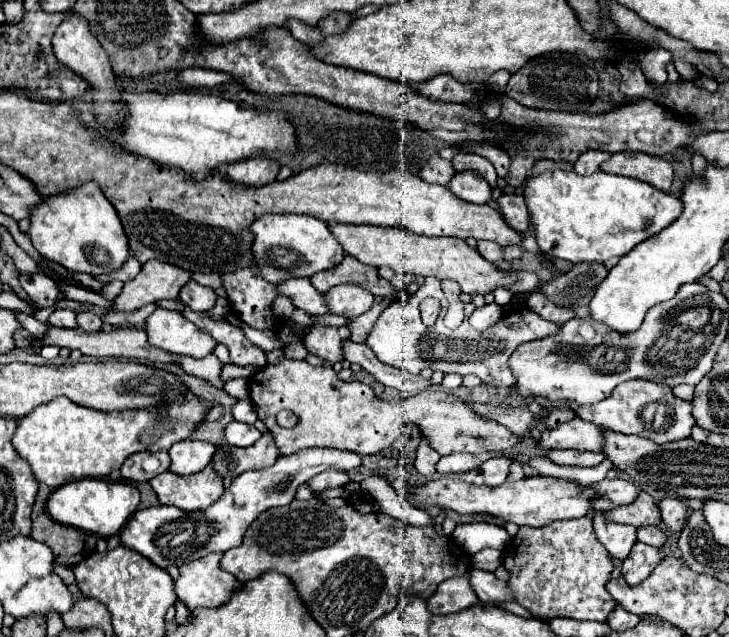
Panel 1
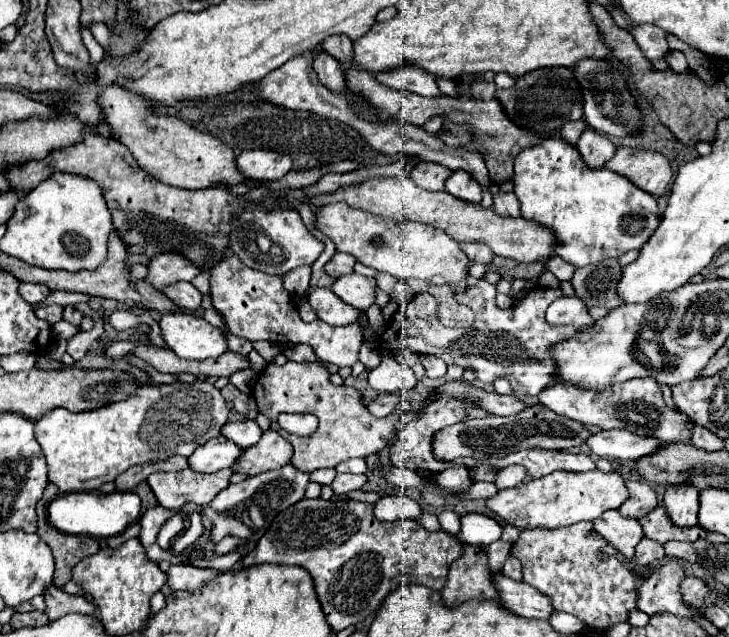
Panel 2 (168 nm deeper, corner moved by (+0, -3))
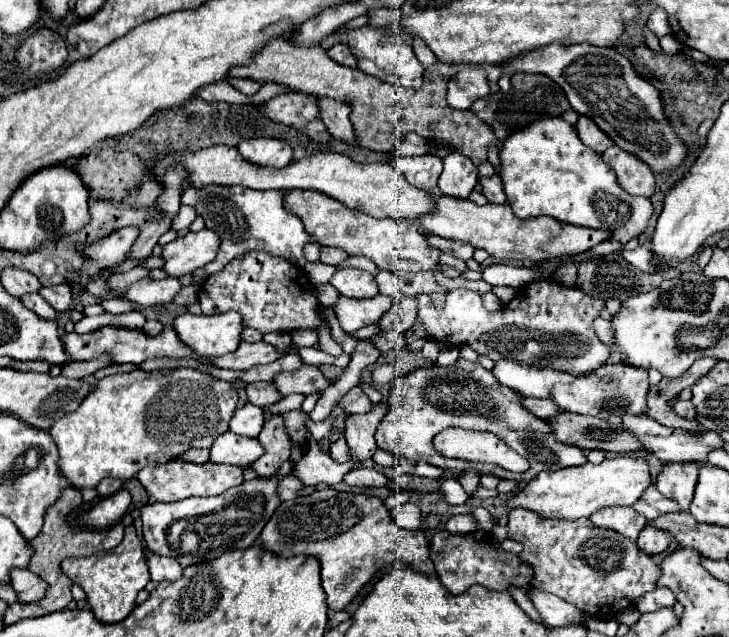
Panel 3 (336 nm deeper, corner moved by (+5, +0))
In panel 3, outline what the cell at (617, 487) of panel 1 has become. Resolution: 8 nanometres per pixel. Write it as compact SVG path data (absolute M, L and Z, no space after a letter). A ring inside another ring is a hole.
M650 485L650 489L646 489L646 493L642 493L642 497L632 507L634 507L634 511L642 513L646 519L656 519L664 513L680 511L678 503L674 503L672 499L660 495L654 485Z

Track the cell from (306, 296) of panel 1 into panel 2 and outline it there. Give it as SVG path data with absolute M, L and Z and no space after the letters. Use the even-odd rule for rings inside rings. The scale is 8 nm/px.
M309 288L309 302L311 308L317 312L317 316L331 326L355 324L361 322L363 316L363 310L345 304L329 288Z

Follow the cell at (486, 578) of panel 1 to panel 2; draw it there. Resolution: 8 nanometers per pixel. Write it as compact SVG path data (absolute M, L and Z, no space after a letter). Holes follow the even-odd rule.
M495 574L495 586L499 590L499 598L503 600L505 608L519 616L549 620L551 614L555 612L551 600L525 582L515 582L507 576Z

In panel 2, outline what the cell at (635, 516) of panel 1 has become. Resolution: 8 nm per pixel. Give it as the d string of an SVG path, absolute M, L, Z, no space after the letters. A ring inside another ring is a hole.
M659 506L655 508L655 512L649 512L647 516L639 518L641 526L643 526L643 532L647 538L651 540L657 540L661 544L665 542L671 542L671 540L687 540L687 542L695 542L697 538L703 538L707 536L707 532L701 528L701 526L693 526L693 528L681 528L681 526L675 526L671 522L671 518L667 516L665 508Z

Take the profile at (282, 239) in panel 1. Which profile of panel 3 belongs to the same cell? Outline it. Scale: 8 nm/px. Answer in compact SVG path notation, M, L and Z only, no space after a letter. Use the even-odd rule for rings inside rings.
M188 185L186 191L182 193L182 203L194 205L196 213L204 217L206 229L212 229L214 233L218 233L222 241L216 253L216 259L194 273L196 283L200 279L206 279L218 273L228 261L242 257L244 253L250 253L250 251L270 253L272 257L282 257L292 265L298 265L300 269L306 267L304 247L312 241L312 237L306 233L302 221L296 215L286 211L282 191L254 191L240 185L236 187L208 185L208 187L196 189Z

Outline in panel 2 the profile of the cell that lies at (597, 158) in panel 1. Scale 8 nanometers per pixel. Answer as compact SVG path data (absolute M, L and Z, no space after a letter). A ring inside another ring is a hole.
M587 128L581 134L581 138L577 142L577 148L579 148L583 160L587 162L587 166L591 166L591 168L603 168L603 164L617 150L607 136L603 136L603 134L599 134L599 132L591 130L591 128Z

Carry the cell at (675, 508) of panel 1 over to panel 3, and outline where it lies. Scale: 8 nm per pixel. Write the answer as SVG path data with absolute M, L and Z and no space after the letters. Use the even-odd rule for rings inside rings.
M686 463L686 465L664 465L658 479L656 487L658 491L668 497L678 501L680 511L688 511L690 501L694 497L698 481L698 465L696 463Z

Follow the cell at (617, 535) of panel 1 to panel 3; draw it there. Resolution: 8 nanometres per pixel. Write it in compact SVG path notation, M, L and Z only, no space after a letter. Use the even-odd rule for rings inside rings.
M604 507L598 509L590 521L598 527L606 527L606 529L614 529L616 533L620 533L626 539L636 541L638 533L646 527L646 517L642 517L640 513L636 513L630 507Z

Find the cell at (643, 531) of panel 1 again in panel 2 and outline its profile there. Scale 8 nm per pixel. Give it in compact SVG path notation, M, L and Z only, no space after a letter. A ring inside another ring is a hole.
M689 542L665 544L665 554L667 554L669 558L683 558L683 560L689 560L689 562L699 564L699 556L697 556L695 552L697 552L697 550L695 550L693 544L689 544Z

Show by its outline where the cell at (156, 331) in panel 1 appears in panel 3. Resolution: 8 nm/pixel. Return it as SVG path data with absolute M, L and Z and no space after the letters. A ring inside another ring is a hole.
M236 311L222 315L182 313L172 323L180 341L202 359L216 359L232 353L240 343L242 317Z

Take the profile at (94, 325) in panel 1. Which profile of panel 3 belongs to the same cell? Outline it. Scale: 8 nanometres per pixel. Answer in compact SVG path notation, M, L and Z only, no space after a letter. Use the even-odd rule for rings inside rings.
M54 285L54 287L42 287L40 295L56 309L56 311L70 311L72 305L72 291L68 285Z

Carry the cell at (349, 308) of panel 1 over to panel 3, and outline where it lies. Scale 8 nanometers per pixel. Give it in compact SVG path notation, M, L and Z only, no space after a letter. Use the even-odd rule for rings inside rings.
M338 269L330 283L338 289L340 295L344 297L354 297L354 299L370 299L378 295L378 285L374 277L362 269Z

